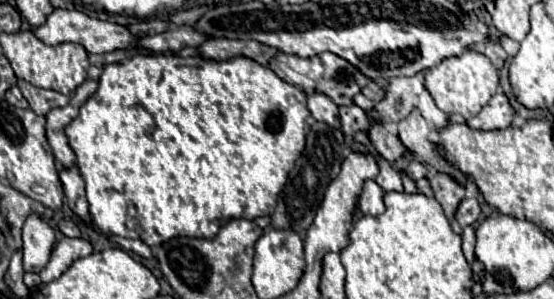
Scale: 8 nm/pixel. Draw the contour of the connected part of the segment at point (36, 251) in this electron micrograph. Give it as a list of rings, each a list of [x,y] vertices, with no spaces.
[[[30,214],[24,228],[22,228],[22,266],[24,272],[40,272],[52,254],[54,248],[54,230],[38,216],[38,214]]]

